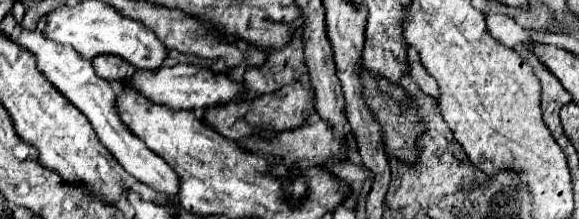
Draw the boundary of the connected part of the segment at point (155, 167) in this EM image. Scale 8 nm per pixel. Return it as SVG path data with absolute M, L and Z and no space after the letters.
M21 31L17 37L17 43L21 47L25 47L27 51L31 51L37 57L37 67L39 71L77 107L81 109L81 113L89 119L89 123L93 125L99 141L115 155L115 159L123 165L123 169L127 173L131 173L133 177L137 177L139 181L151 185L155 191L163 191L167 195L175 195L179 191L179 179L177 173L155 153L151 153L151 149L147 149L147 145L135 137L121 121L119 113L115 111L115 99L117 99L117 89L113 87L113 83L103 81L91 67L91 61L85 61L79 57L79 53L75 53L75 49L65 47L65 45L57 45L49 39L45 39L39 31Z

